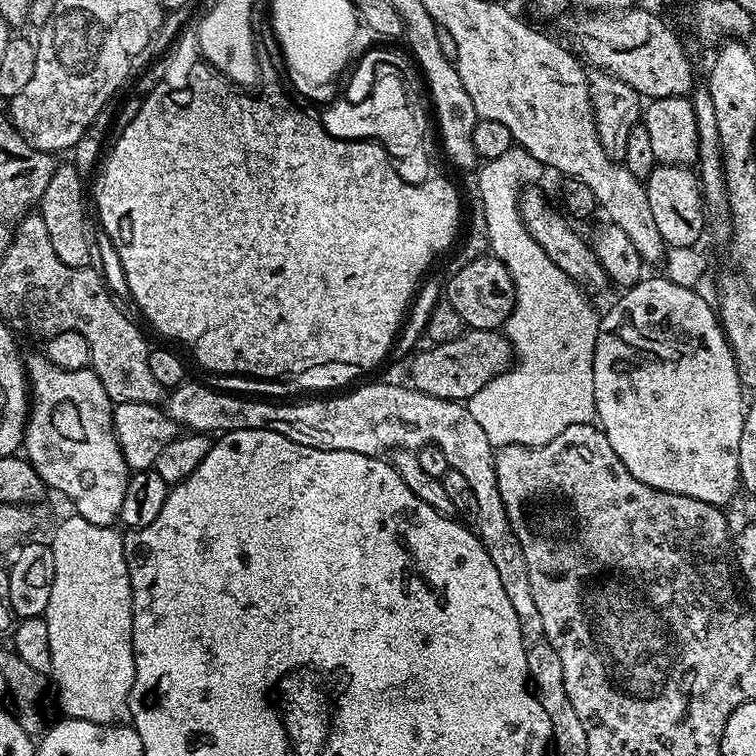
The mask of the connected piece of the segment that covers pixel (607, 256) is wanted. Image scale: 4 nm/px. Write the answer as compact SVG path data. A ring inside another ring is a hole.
M605 223L604 229L594 240L594 251L598 262L604 268L604 273L608 276L613 285L620 288L632 288L629 292L624 292L612 304L612 309L608 313L600 316L600 325L596 331L596 349L594 350L594 398L596 399L596 420L599 427L603 428L610 446L614 446L614 454L622 458L622 466L638 478L638 482L646 482L646 486L654 486L658 490L666 490L674 494L682 494L690 498L698 498L707 504L725 506L732 500L732 495L738 492L740 483L739 472L739 443L741 441L744 415L746 411L746 401L744 395L746 389L740 383L738 366L732 353L731 346L724 336L724 329L720 327L720 317L717 309L712 308L699 296L696 288L678 286L670 282L663 275L652 276L649 280L640 280L640 275L646 271L646 265L638 250L634 250L634 242L626 238L626 233L616 224Z

